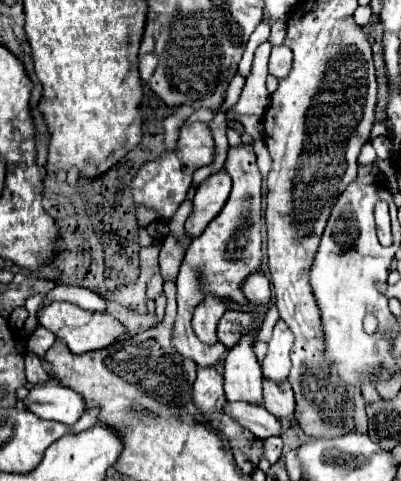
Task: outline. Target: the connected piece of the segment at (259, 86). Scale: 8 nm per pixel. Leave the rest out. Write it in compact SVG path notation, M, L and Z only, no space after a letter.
M263 43L257 51L255 51L255 61L253 61L253 69L247 77L247 83L243 87L243 93L237 101L235 107L231 107L225 115L229 121L235 121L237 117L243 115L257 115L261 117L269 103L271 103L271 95L265 89L265 77L267 77L267 59L271 53L271 43Z

